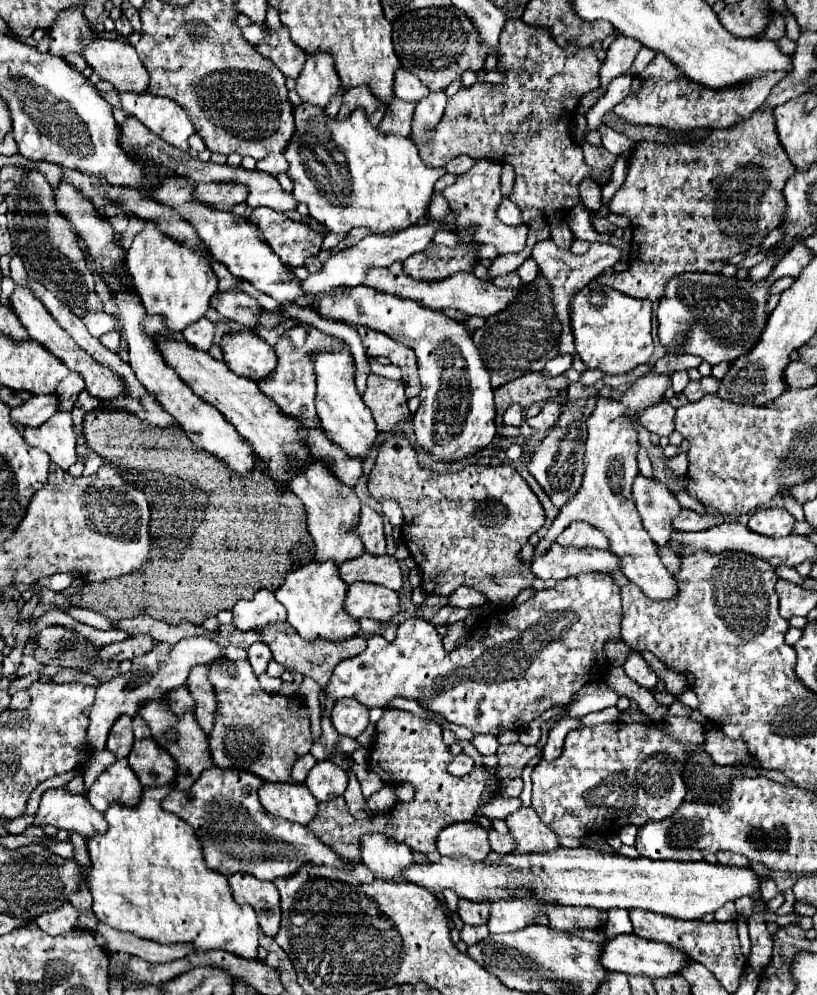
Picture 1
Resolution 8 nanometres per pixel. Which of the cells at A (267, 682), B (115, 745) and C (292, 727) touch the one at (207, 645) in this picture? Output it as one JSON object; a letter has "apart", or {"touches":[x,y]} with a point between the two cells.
{"A":"apart","B":{"touches":[112,726]},"C":{"touches":[215,661]}}

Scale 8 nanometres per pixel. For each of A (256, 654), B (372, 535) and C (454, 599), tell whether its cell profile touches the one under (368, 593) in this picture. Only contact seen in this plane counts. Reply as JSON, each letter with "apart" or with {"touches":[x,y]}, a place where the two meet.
{"A":"apart","B":"apart","C":"apart"}

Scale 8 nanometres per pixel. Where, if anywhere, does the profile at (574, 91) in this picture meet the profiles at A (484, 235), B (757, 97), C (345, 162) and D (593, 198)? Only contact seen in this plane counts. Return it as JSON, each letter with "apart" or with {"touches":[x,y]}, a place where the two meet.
{"A":{"touches":[491,160]},"B":"apart","C":{"touches":[423,161]},"D":{"touches":[579,183]}}

